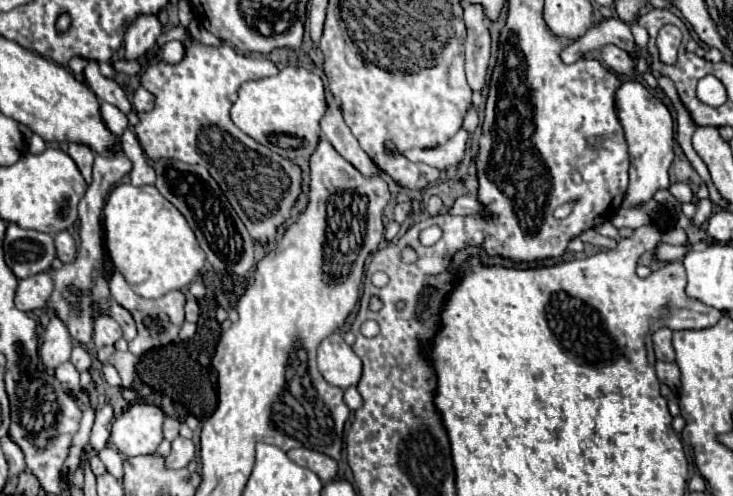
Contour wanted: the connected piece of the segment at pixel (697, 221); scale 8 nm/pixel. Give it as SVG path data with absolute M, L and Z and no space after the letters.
M702 200L702 202L698 204L698 210L696 210L694 218L692 218L692 224L698 226L698 228L702 228L704 222L710 218L710 214L712 214L712 202L710 202L710 200Z

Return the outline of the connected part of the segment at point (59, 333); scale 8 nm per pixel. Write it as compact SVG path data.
M52 316L50 324L46 328L46 334L44 334L44 342L40 346L42 364L46 368L60 366L62 362L66 362L70 358L72 346L74 346L74 342L70 338L66 324L58 316Z

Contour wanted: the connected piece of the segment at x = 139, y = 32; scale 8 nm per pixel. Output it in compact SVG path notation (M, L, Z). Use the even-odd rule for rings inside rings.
M140 16L128 30L124 38L126 60L138 60L142 54L146 54L160 34L160 20L158 16Z

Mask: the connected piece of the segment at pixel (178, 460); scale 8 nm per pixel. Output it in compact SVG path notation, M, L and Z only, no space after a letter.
M178 438L172 444L172 452L166 458L166 468L182 468L188 466L188 462L194 456L194 444L186 438Z

